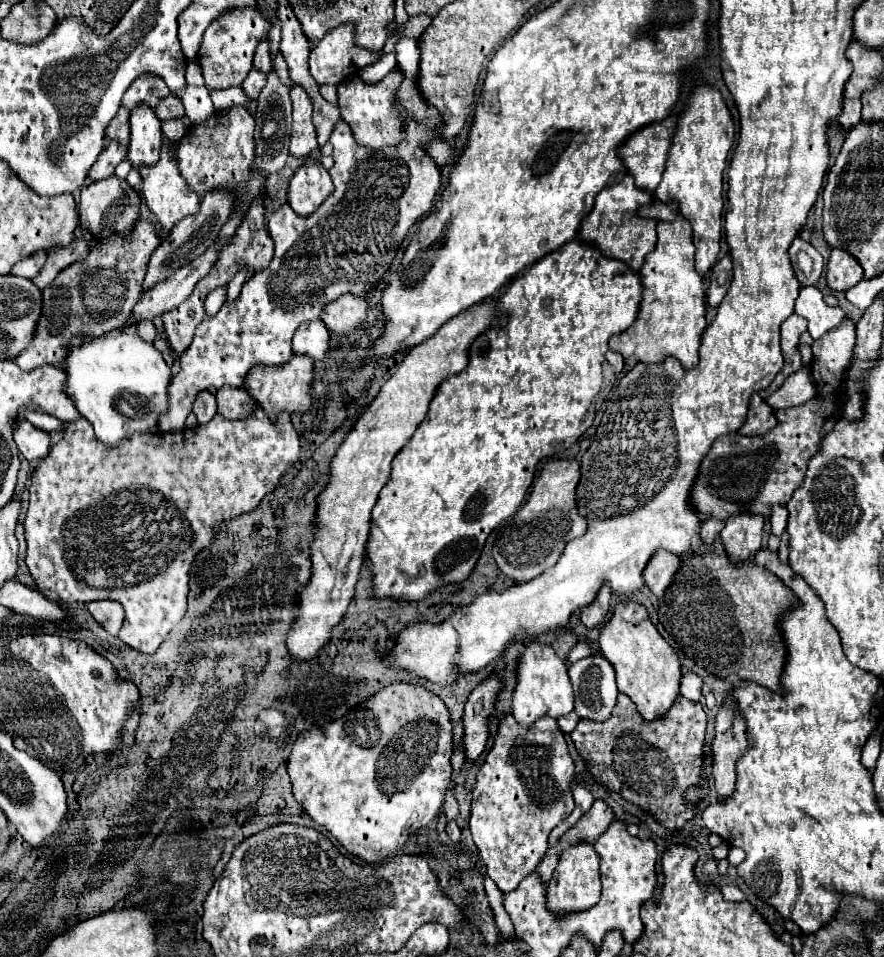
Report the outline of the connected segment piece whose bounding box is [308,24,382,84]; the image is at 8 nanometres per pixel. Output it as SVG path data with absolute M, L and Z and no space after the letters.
M346 24L326 34L322 42L311 50L309 69L318 84L338 84L346 78L346 74L362 70L368 64L374 64L382 58L378 50L358 50L354 46L354 26Z

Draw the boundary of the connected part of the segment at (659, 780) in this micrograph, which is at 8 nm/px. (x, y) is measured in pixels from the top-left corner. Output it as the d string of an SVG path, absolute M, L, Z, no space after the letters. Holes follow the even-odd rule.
M620 696L620 702L614 706L608 720L580 720L570 738L596 784L602 784L608 790L618 792L624 800L640 806L672 836L698 814L700 802L710 792L708 780L702 778L704 732L706 714L700 702L678 696L666 712L666 718L646 722L636 712L634 702L630 702L628 696ZM692 786L702 788L696 802L684 798L686 790Z

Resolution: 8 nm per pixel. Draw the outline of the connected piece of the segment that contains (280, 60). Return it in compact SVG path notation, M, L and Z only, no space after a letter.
M278 52L278 54L276 54L276 58L274 59L274 65L275 72L279 75L279 78L281 78L282 82L284 82L288 86L288 88L291 89L292 82L288 74L287 64L281 52Z

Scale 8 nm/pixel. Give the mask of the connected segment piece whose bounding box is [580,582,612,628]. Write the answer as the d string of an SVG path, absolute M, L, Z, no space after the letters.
M604 582L604 586L598 590L594 604L582 608L582 612L580 612L582 624L588 626L588 628L600 626L610 614L610 598L612 598L612 588L610 588L608 582Z

